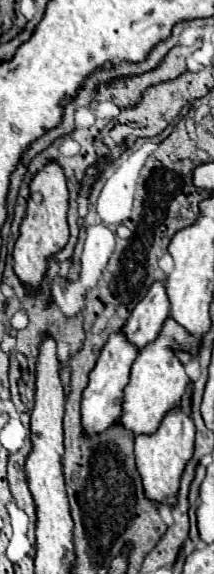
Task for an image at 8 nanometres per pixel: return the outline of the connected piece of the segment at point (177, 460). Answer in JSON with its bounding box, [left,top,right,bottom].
[135,408,195,508]

